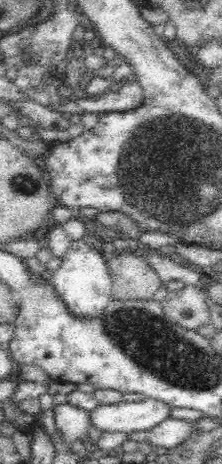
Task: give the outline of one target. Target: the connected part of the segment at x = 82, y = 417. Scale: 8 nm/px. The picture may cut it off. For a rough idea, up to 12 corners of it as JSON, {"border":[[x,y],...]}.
{"border":[[68,402],[55,404],[56,428],[70,446],[85,437],[89,411]]}

